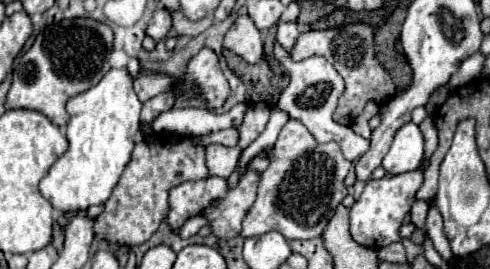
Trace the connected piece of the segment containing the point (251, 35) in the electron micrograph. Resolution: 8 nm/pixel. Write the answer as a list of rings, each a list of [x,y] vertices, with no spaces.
[[[238,16],[238,20],[232,24],[224,38],[224,48],[238,54],[248,64],[256,64],[264,56],[260,30],[254,26],[250,16]]]

